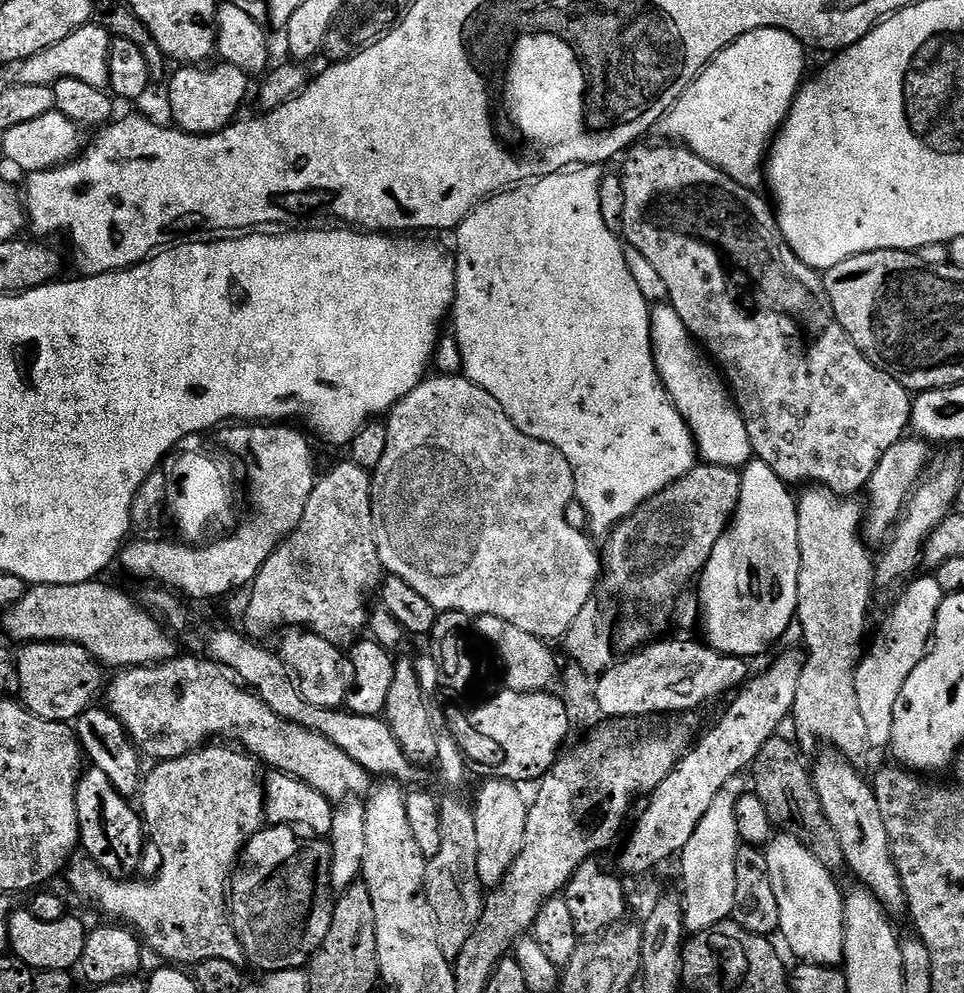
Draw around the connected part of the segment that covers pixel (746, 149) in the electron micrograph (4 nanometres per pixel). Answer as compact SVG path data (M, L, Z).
M763 28L742 34L730 46L726 46L694 78L692 85L666 110L659 122L658 132L668 142L675 142L688 148L698 158L710 162L722 174L726 174L743 188L763 189L766 184L766 157L773 139L784 125L790 106L794 102L801 84L806 79L804 73L805 45L795 40L789 32L781 28Z

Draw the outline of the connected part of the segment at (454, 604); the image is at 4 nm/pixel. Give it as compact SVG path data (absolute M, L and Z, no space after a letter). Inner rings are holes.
M435 374L420 381L420 385L406 398L402 398L387 413L386 454L382 454L382 462L371 473L372 477L372 513L374 514L374 530L378 558L382 562L385 573L402 578L406 583L422 594L437 613L464 612L467 616L493 616L502 618L502 622L510 622L510 626L518 626L518 630L526 630L526 634L534 634L545 642L563 641L564 635L574 626L574 618L582 614L582 610L593 599L592 591L596 583L602 580L602 560L592 549L593 541L581 529L570 526L566 522L566 506L575 497L574 474L570 470L570 462L566 462L566 454L550 442L542 442L538 438L530 438L530 434L522 434L514 422L498 406L498 401L490 398L482 386L470 382L463 374Z

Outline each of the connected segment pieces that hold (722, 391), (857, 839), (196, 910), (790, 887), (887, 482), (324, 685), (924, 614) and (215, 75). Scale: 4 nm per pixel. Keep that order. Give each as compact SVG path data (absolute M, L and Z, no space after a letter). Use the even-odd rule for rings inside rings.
M657 303L651 313L654 362L678 414L682 414L688 429L692 431L699 459L705 464L743 469L754 456L750 434L746 434L746 422L719 367L696 343L690 330L686 330L686 322L682 322L678 310L674 310L672 304Z
M824 750L816 761L811 761L812 785L818 794L818 802L822 802L826 818L830 818L830 826L834 826L838 833L838 842L842 842L847 871L852 871L860 879L857 881L874 898L878 898L885 912L893 917L903 917L908 903L902 890L898 866L894 866L894 858L890 854L890 838L886 838L886 825L878 810L878 798L874 798L871 783L867 779L863 780L856 768L859 767L839 752Z
M212 742L207 746L191 749L185 756L179 756L173 760L161 760L155 767L156 769L154 769L152 773L149 771L147 775L143 777L142 797L144 796L144 808L142 807L142 819L145 825L150 829L151 843L157 844L162 850L162 870L158 875L151 878L117 878L111 876L108 872L104 872L93 860L76 858L69 863L66 869L68 884L78 895L89 900L92 904L97 904L97 906L108 915L108 918L117 918L119 921L125 922L135 929L146 941L147 947L161 956L163 961L171 962L176 966L186 966L184 964L195 966L199 964L201 960L222 958L223 960L229 960L235 964L243 965L246 960L246 955L244 948L240 945L240 939L236 936L236 931L232 925L232 917L230 915L230 881L236 871L240 853L244 851L244 847L248 845L253 834L259 832L266 824L262 772L260 776L261 765L251 752L239 746L233 746L228 742Z
M791 834L773 835L764 852L766 866L770 866L770 882L774 886L774 898L780 907L779 935L784 936L788 948L800 962L840 966L844 962L844 896L838 885L832 881L833 873L796 836Z
M905 438L882 454L882 462L878 462L878 470L874 470L866 489L869 504L866 504L862 535L869 545L883 545L896 527L896 521L900 519L912 489L930 463L928 448L929 445L919 438Z
M289 627L284 634L280 640L280 648L278 647L278 655L284 659L286 666L292 672L292 677L299 684L302 698L310 702L310 706L343 709L355 678L349 657L344 652L340 653L336 649L339 647L333 641L303 627Z
M917 575L903 589L905 592L897 598L892 613L884 620L884 633L881 634L876 648L870 649L868 657L866 654L856 665L854 690L858 690L858 710L866 726L866 738L873 749L887 749L891 745L894 734L894 705L898 702L898 694L902 694L906 678L914 674L914 666L918 666L918 662L922 662L928 652L932 631L936 629L938 610L946 595L942 586L938 586L935 575L924 575L928 576Z
M223 62L217 63L217 68L212 66L180 66L177 72L167 81L168 84L168 104L172 107L172 116L175 127L181 132L187 132L193 136L206 136L214 132L221 132L229 124L237 119L236 111L240 108L240 103L244 100L244 95L248 92L249 73L243 72L241 68L236 68L232 64Z

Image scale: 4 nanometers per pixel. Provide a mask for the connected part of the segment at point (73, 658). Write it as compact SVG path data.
M28 642L15 653L19 699L38 718L75 722L88 708L93 707L96 695L101 695L102 665L80 644L63 642Z

